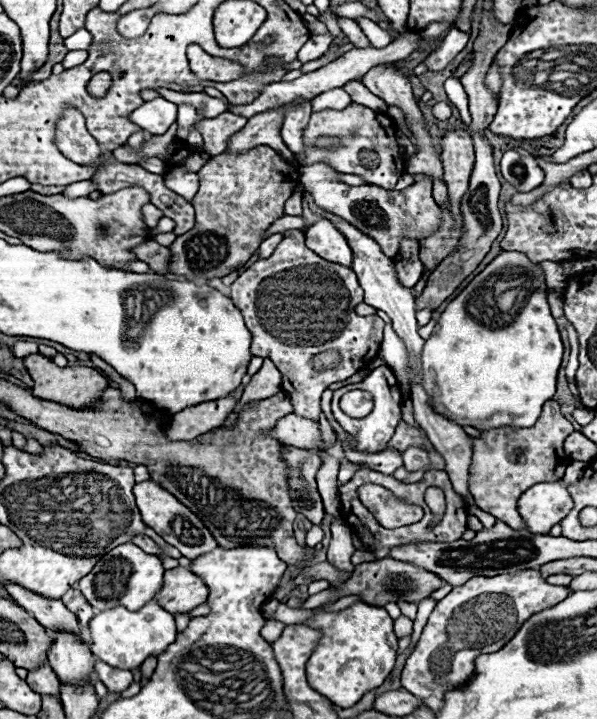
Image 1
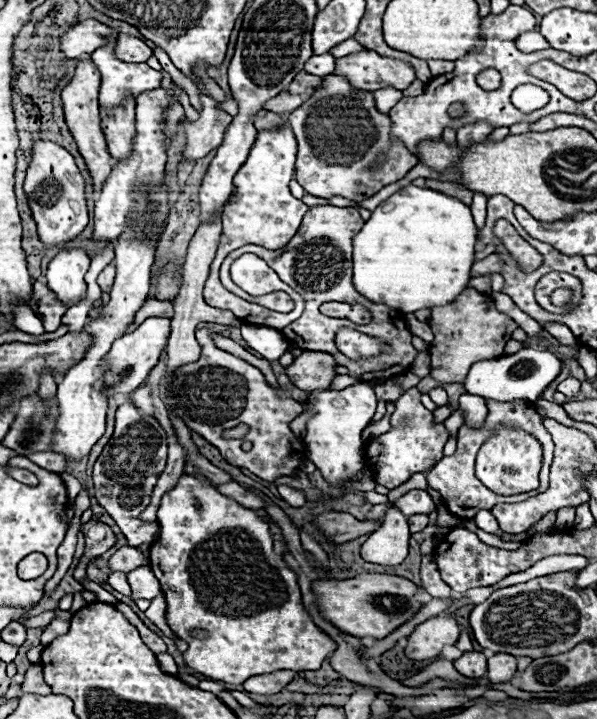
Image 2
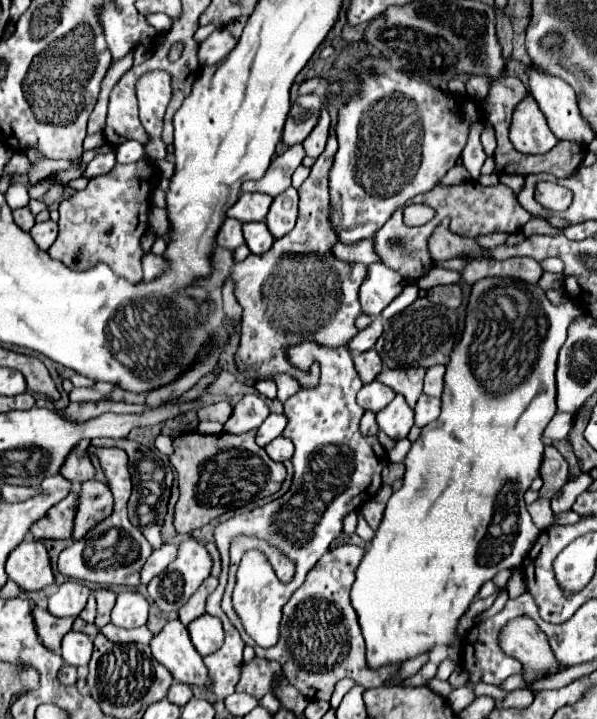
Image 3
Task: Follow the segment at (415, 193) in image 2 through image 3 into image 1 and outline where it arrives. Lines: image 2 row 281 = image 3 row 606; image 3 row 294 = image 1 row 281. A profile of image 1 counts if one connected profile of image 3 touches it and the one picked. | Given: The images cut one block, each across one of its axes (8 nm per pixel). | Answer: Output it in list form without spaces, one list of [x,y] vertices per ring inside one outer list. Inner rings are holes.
[[[500,252],[448,306],[446,310],[440,314],[440,320],[432,332],[432,336],[426,340],[424,350],[422,350],[422,380],[424,380],[424,388],[430,394],[430,402],[434,406],[436,412],[440,412],[442,416],[448,416],[452,422],[460,424],[460,426],[474,426],[478,430],[488,430],[488,428],[498,428],[498,426],[520,426],[520,428],[530,428],[536,424],[536,420],[540,418],[542,406],[546,400],[550,400],[556,392],[556,374],[562,362],[562,340],[560,340],[560,332],[558,326],[550,314],[550,306],[548,306],[548,288],[546,288],[546,280],[544,280],[544,272],[538,264],[530,262],[528,256],[524,252]]]

